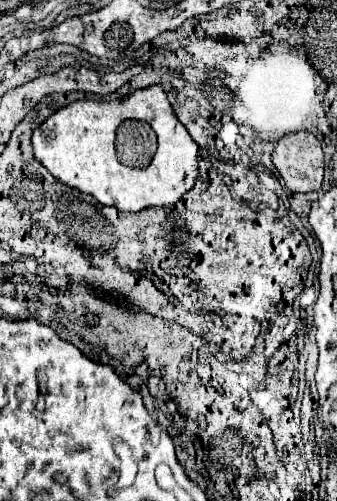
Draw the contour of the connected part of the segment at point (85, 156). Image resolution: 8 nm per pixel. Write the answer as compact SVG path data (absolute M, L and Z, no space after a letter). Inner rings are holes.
M160 84L136 90L120 100L72 102L56 110L34 130L32 146L36 160L42 162L58 180L80 192L92 194L100 204L114 206L122 212L140 212L150 206L172 206L192 190L198 178L198 144L176 118Z

